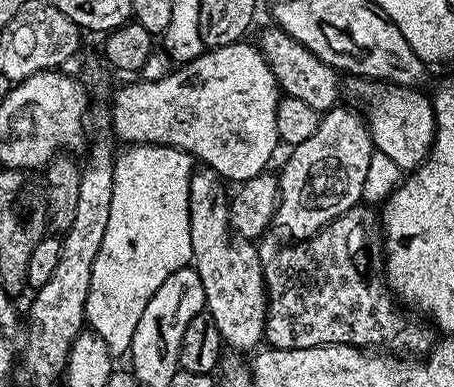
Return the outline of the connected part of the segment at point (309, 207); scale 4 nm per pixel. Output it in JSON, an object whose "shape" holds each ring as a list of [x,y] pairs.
{"shape":[[[342,108],[327,109],[319,116],[316,131],[312,131],[312,135],[304,139],[304,143],[289,150],[290,158],[283,163],[282,173],[277,174],[278,209],[274,213],[274,221],[280,228],[290,229],[291,238],[305,239],[316,235],[325,225],[332,223],[362,201],[364,179],[368,176],[368,167],[376,150],[370,137],[370,129],[366,126],[365,116],[357,108]]]}

